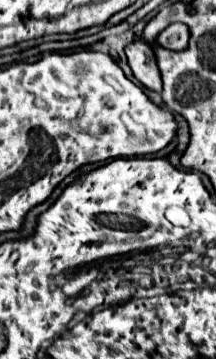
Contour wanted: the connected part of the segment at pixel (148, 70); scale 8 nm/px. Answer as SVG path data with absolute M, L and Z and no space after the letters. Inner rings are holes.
M136 40L136 42L126 46L126 56L128 56L128 64L130 64L134 76L146 88L160 92L162 90L162 80L160 80L160 70L158 70L152 46L144 40Z

